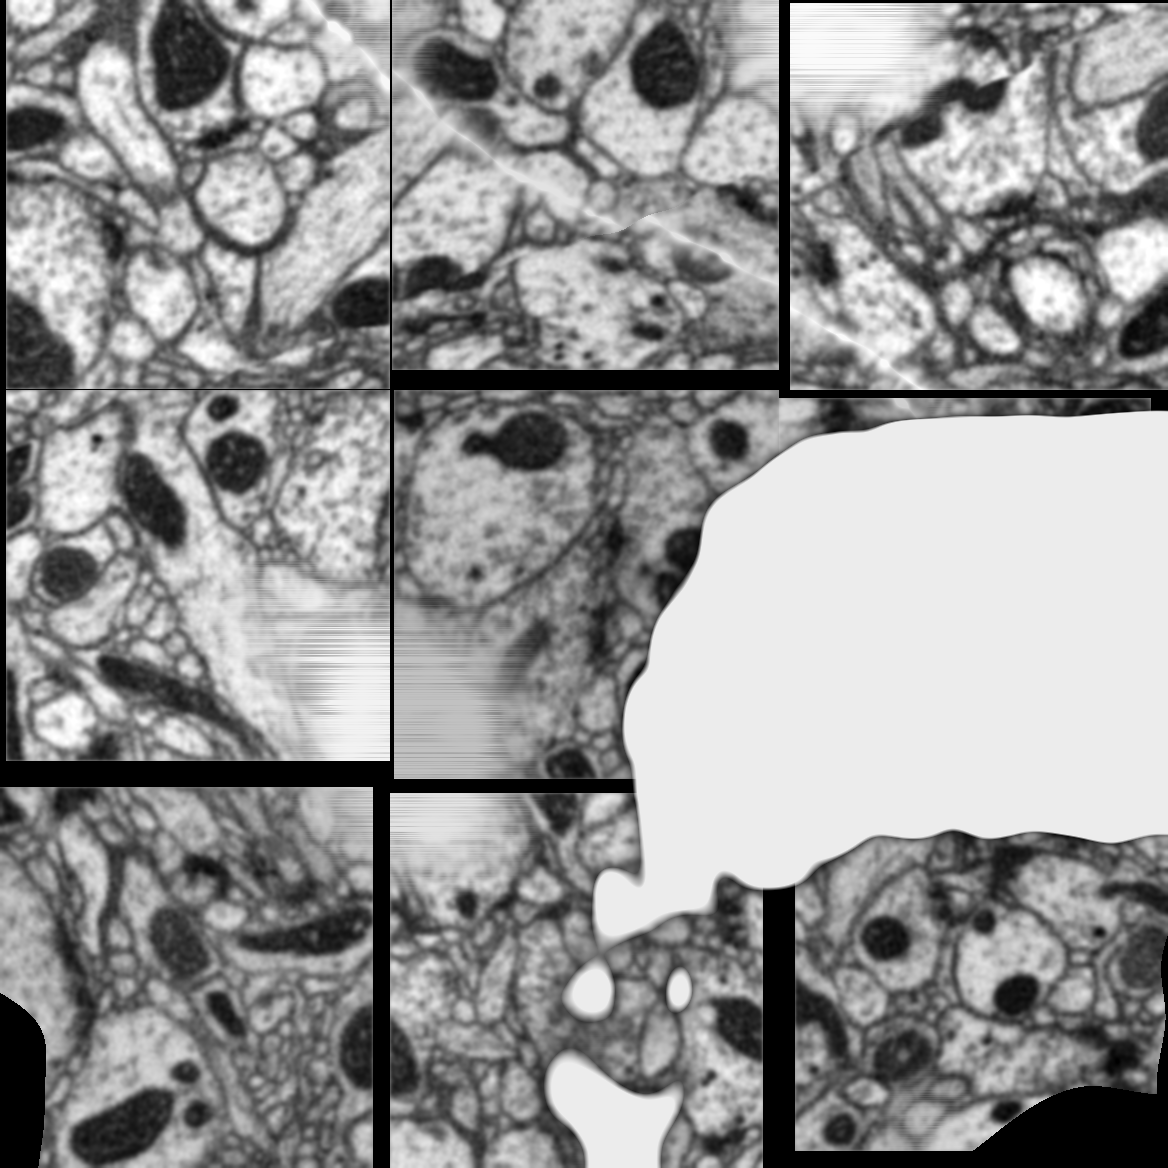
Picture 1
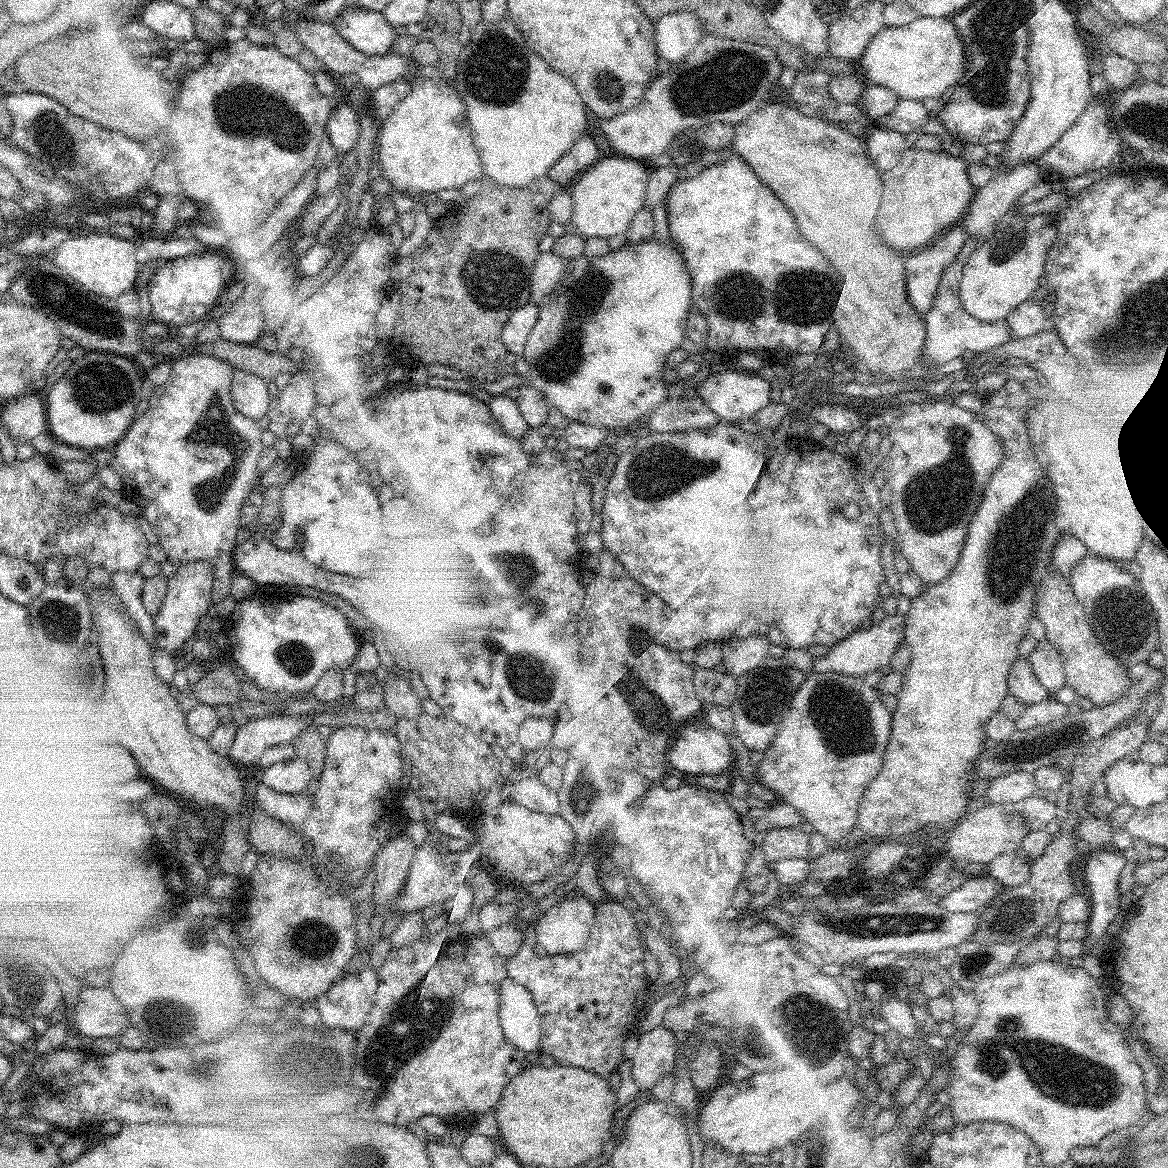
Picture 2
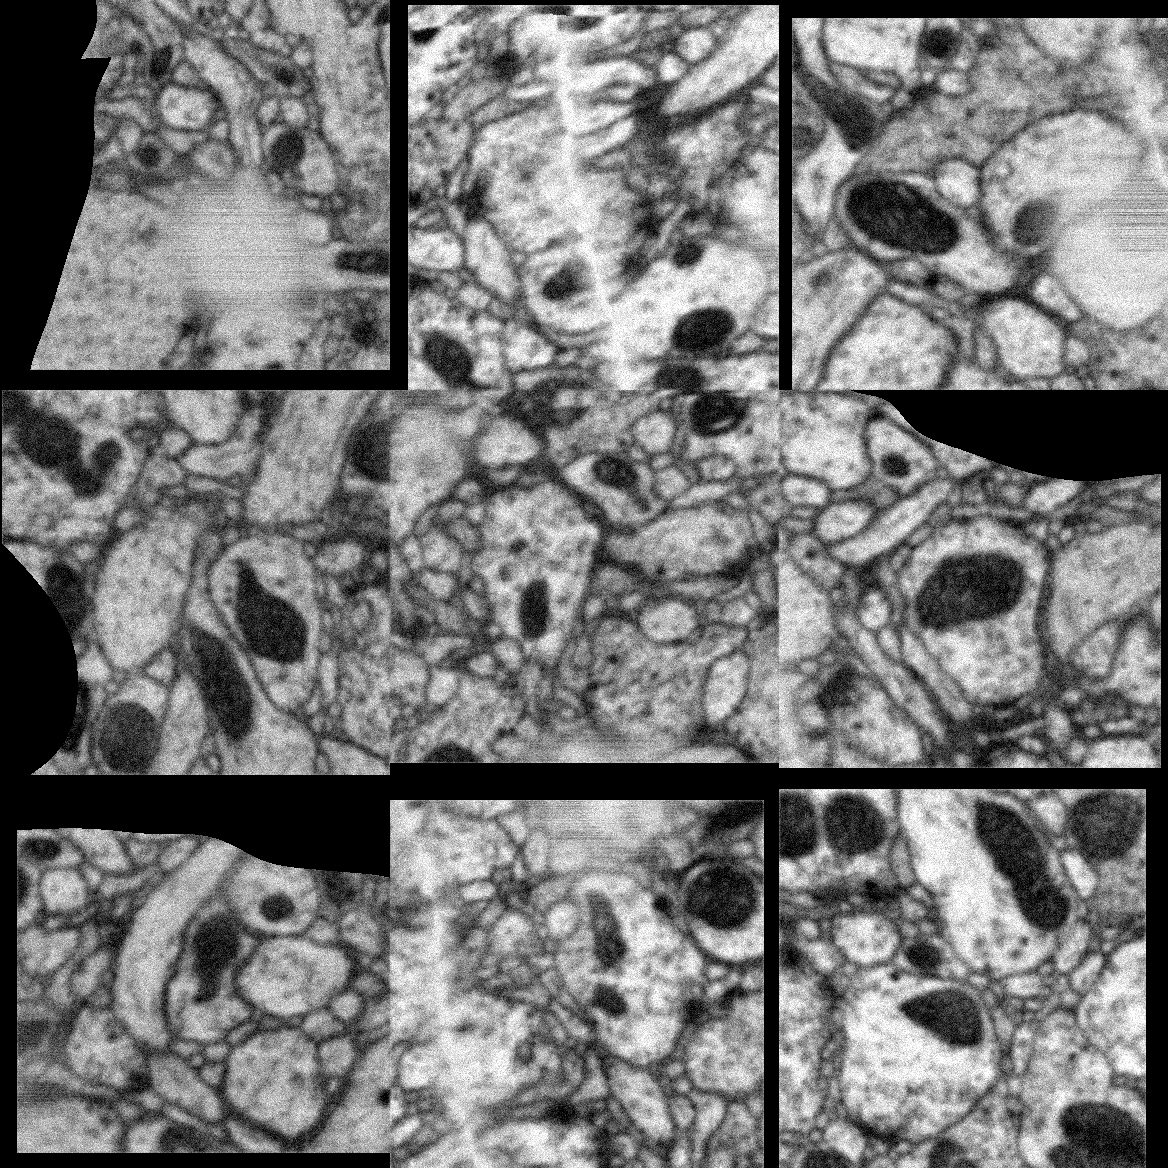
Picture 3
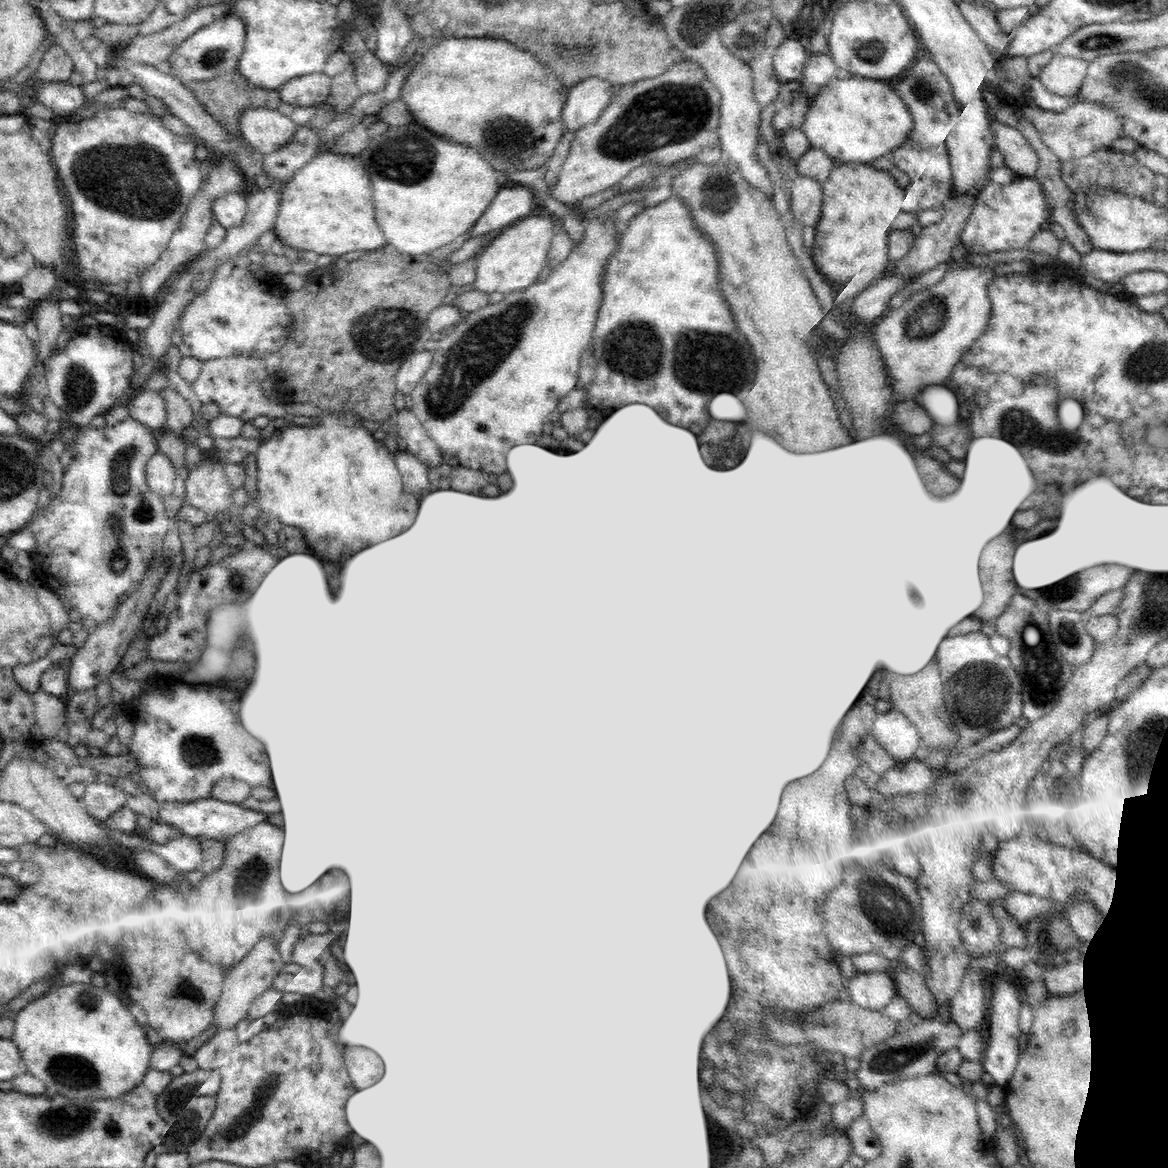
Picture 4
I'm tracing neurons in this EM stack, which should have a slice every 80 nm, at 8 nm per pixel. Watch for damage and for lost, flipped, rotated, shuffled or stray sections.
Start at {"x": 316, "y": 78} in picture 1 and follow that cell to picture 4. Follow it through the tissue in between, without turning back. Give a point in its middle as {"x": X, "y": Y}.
{"x": 856, "y": 119}

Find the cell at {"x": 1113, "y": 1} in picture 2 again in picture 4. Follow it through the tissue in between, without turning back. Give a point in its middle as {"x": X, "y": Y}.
{"x": 1063, "y": 76}

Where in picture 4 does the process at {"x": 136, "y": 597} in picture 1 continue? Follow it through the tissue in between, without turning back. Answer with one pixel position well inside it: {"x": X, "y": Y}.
{"x": 897, "y": 737}

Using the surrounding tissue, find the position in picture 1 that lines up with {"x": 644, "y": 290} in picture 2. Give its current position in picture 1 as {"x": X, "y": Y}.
{"x": 555, "y": 263}

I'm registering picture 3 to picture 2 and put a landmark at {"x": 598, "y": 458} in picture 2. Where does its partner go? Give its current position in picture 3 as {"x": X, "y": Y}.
{"x": 1008, "y": 1004}

